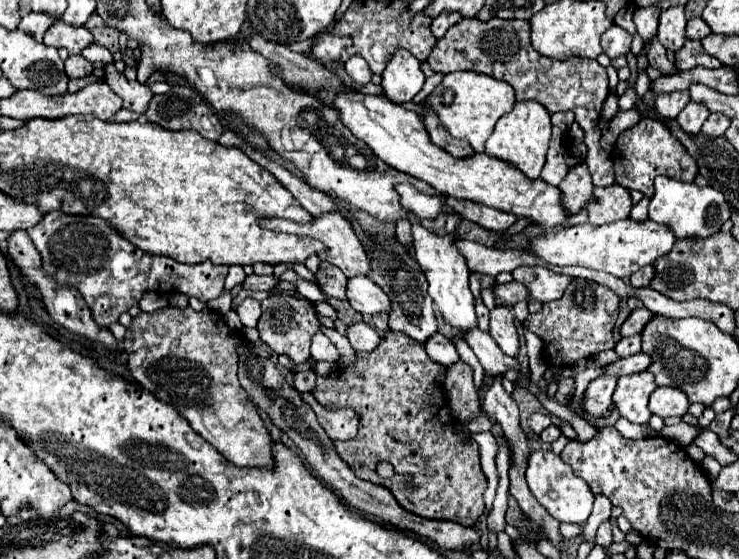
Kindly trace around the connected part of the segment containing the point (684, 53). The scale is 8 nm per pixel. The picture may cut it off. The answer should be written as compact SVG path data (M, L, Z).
M686 39L684 47L676 51L676 67L680 69L692 69L692 67L708 67L708 69L718 69L720 61L716 57L710 57L700 41L690 41Z

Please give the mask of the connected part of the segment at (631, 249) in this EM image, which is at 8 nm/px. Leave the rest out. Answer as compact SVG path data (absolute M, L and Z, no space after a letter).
M628 217L608 225L582 223L570 229L548 231L536 237L528 245L528 249L552 265L580 265L580 267L610 273L618 279L628 279L634 271L668 255L674 243L676 243L676 235L668 225L662 225L650 219L634 221Z

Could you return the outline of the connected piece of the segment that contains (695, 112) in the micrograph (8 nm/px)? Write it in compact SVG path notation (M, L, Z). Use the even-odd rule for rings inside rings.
M690 101L690 103L680 111L680 115L676 117L676 121L678 121L678 125L682 127L682 131L686 131L686 133L690 133L690 135L696 135L696 133L700 133L700 127L702 127L702 123L708 119L708 115L710 115L710 111L708 111L704 105Z

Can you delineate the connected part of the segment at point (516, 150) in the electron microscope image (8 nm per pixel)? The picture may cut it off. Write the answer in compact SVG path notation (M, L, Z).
M516 101L512 111L508 111L496 121L494 133L490 135L484 153L510 161L530 179L538 179L546 161L550 135L552 135L552 123L550 123L548 109L544 109L542 103L538 101Z

